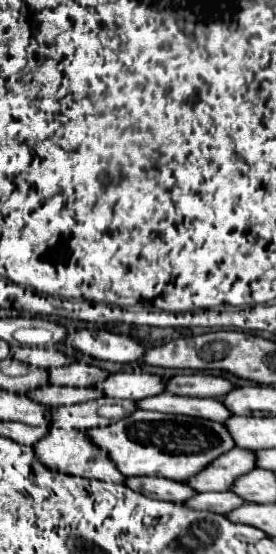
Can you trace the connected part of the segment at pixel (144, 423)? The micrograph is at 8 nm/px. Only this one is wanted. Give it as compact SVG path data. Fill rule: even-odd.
M141 410L131 412L131 416L125 416L115 424L109 424L105 428L91 428L83 434L97 448L105 450L107 456L111 456L123 476L159 476L179 482L191 478L213 458L235 446L221 422Z

